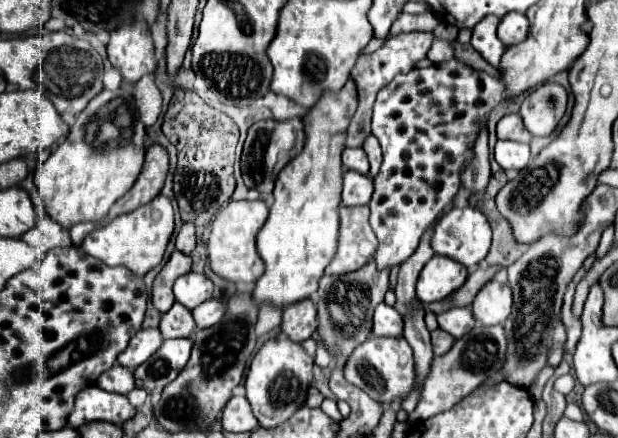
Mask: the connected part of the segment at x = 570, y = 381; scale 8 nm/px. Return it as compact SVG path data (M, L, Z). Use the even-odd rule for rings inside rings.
M563 375L554 383L555 390L563 393L563 395L569 395L573 391L573 387L575 387L575 379L571 375Z

